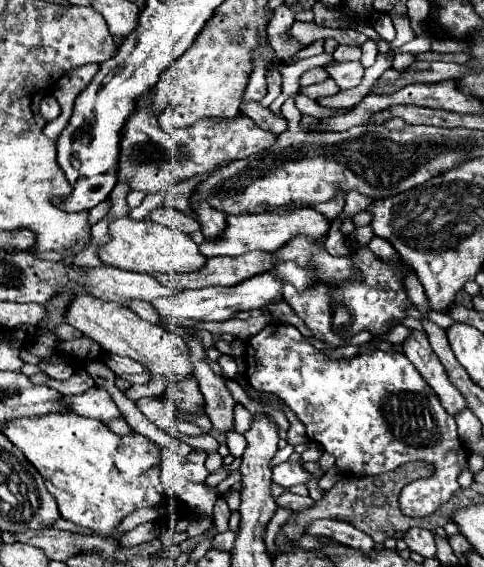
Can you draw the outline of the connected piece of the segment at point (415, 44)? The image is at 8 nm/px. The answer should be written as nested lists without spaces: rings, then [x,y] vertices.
[[[416,37],[412,41],[404,44],[400,49],[394,51],[394,53],[390,53],[388,60],[392,61],[394,55],[399,52],[423,53],[431,51],[431,42],[432,39],[429,37]]]

